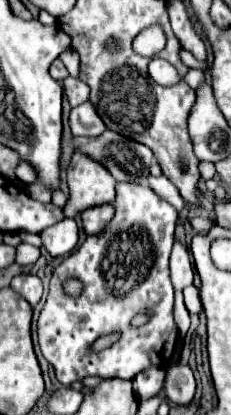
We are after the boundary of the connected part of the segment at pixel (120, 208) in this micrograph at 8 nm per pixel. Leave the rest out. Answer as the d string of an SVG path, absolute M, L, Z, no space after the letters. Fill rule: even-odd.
M116 184L116 200L114 200L114 218L110 224L96 236L88 236L84 244L72 252L52 274L48 300L38 318L38 340L44 358L54 366L56 378L70 386L76 380L84 380L86 376L104 376L104 378L122 378L132 380L138 372L150 366L166 368L172 362L174 344L178 340L178 328L172 316L174 308L174 288L168 272L168 258L174 244L174 228L178 222L178 212L172 204L162 200L150 186L146 184ZM68 278L78 278L84 284L82 296L72 298L64 294L62 282ZM146 314L148 322L134 328L130 322L134 316ZM118 332L120 338L110 348L94 354L90 346L94 340L106 334Z

